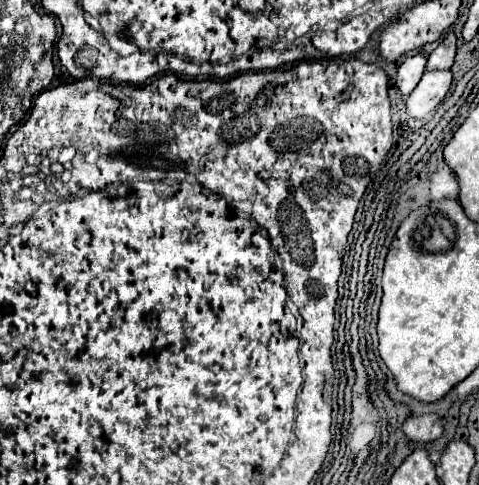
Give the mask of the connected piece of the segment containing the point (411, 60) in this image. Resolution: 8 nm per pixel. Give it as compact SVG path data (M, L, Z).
M417 53L413 57L407 57L399 69L397 69L397 81L395 81L395 87L399 89L399 93L405 97L409 95L415 85L419 83L419 79L423 77L425 73L425 63L427 63L427 57L423 53Z

